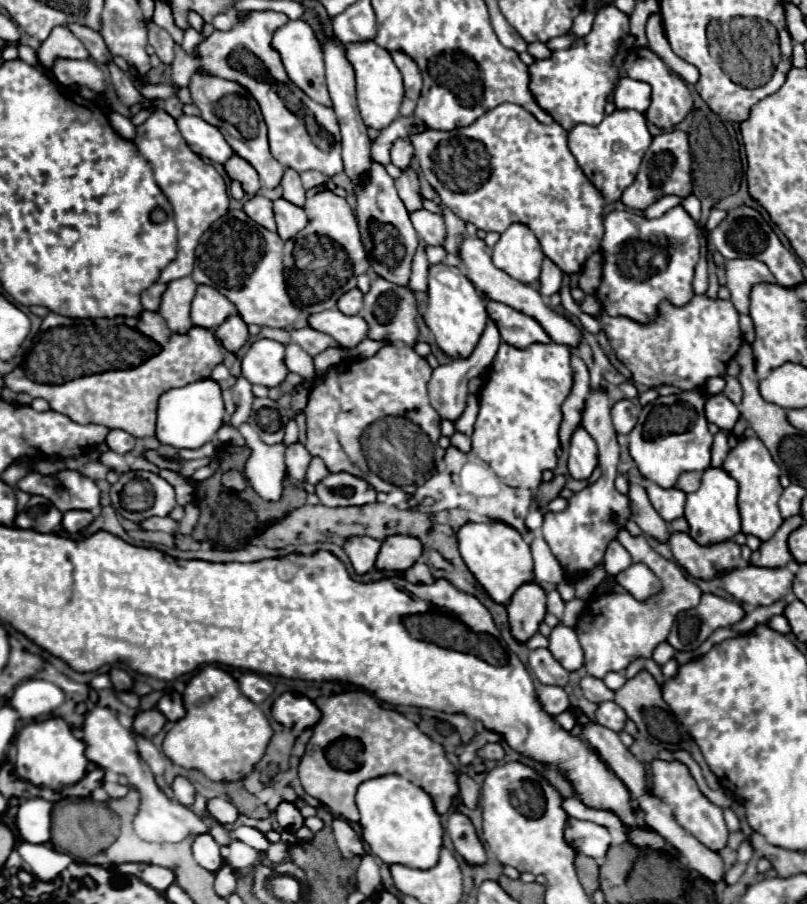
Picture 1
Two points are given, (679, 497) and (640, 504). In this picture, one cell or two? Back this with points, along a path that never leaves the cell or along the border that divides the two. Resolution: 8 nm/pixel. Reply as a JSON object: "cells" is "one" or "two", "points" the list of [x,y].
{"cells":"two","points":[[644,484],[652,507],[669,524]]}

